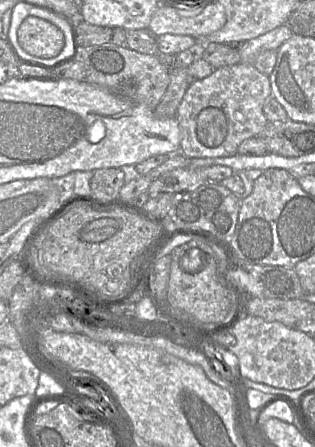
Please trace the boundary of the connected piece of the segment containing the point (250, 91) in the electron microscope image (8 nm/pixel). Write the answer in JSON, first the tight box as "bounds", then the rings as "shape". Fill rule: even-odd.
{"bounds":[176,64,270,158],"shape":[[[252,64],[220,67],[209,76],[191,82],[176,112],[181,132],[180,152],[190,158],[236,155],[239,145],[257,136],[268,123],[263,106],[270,96],[269,76]]]}

